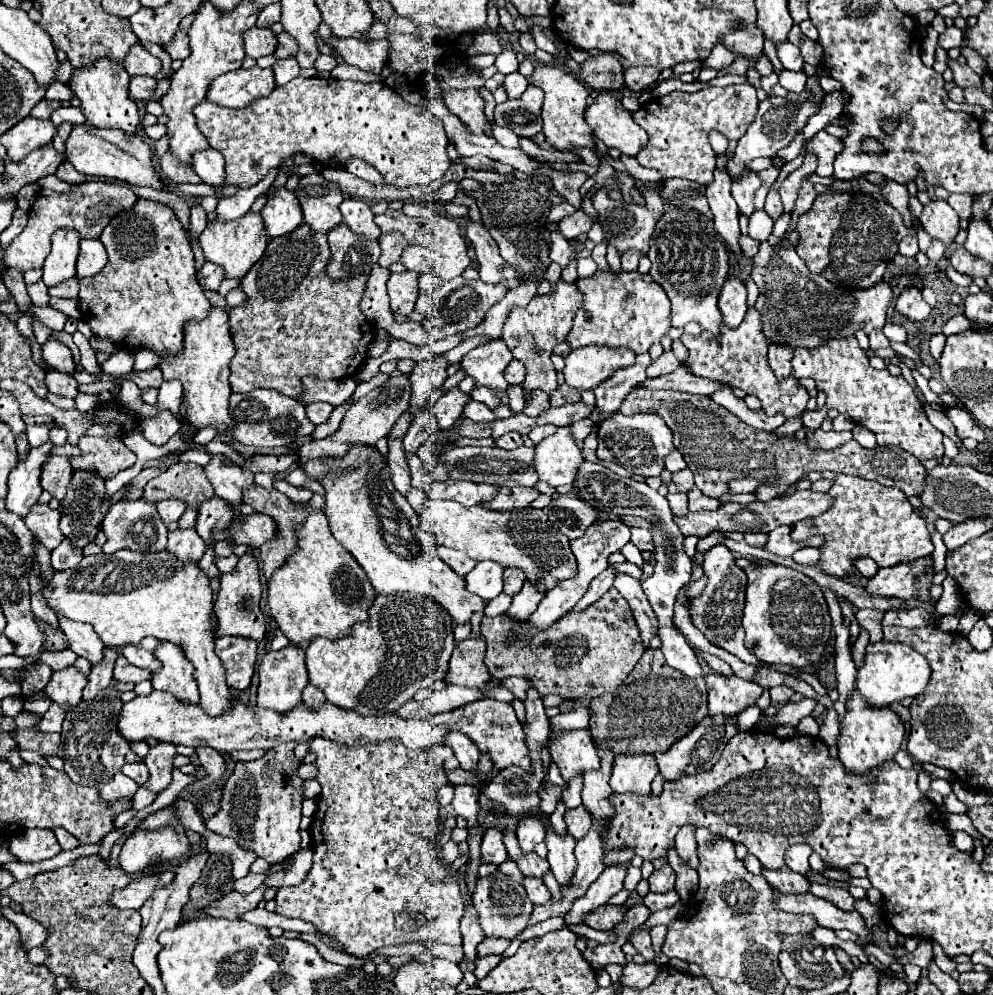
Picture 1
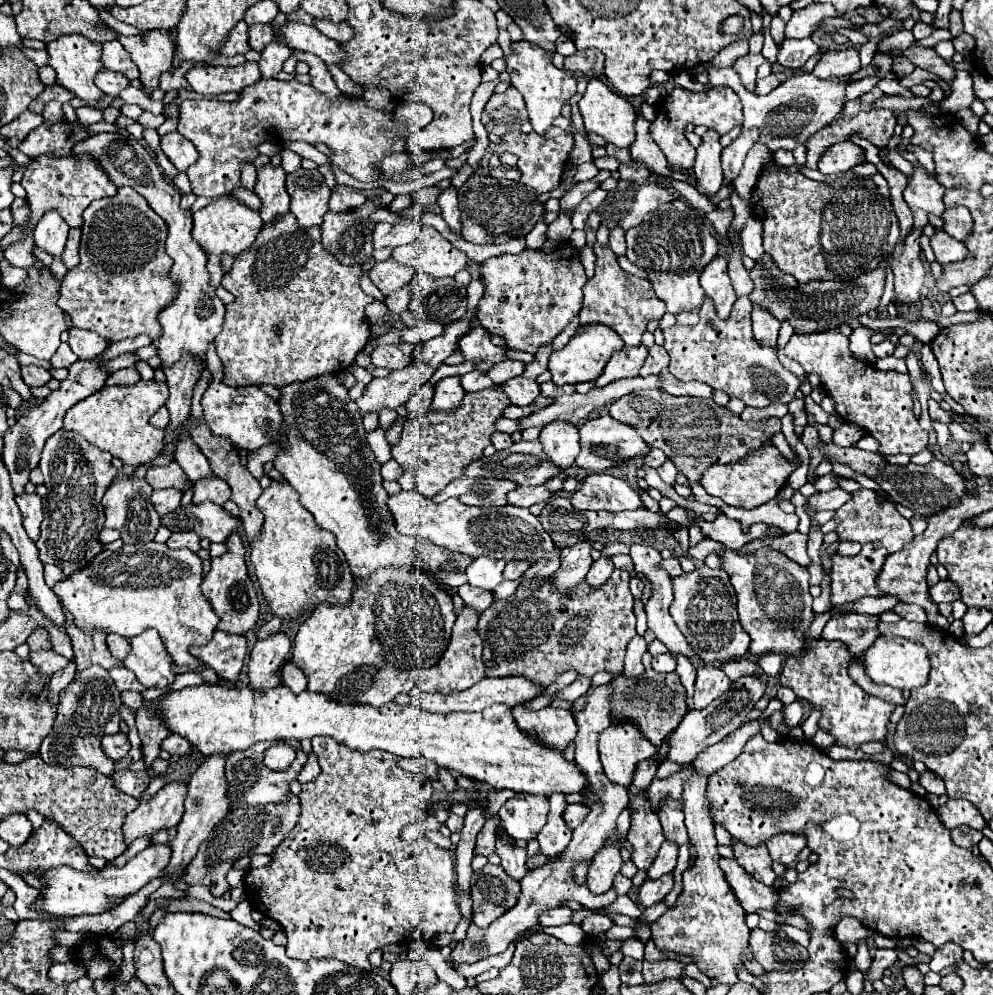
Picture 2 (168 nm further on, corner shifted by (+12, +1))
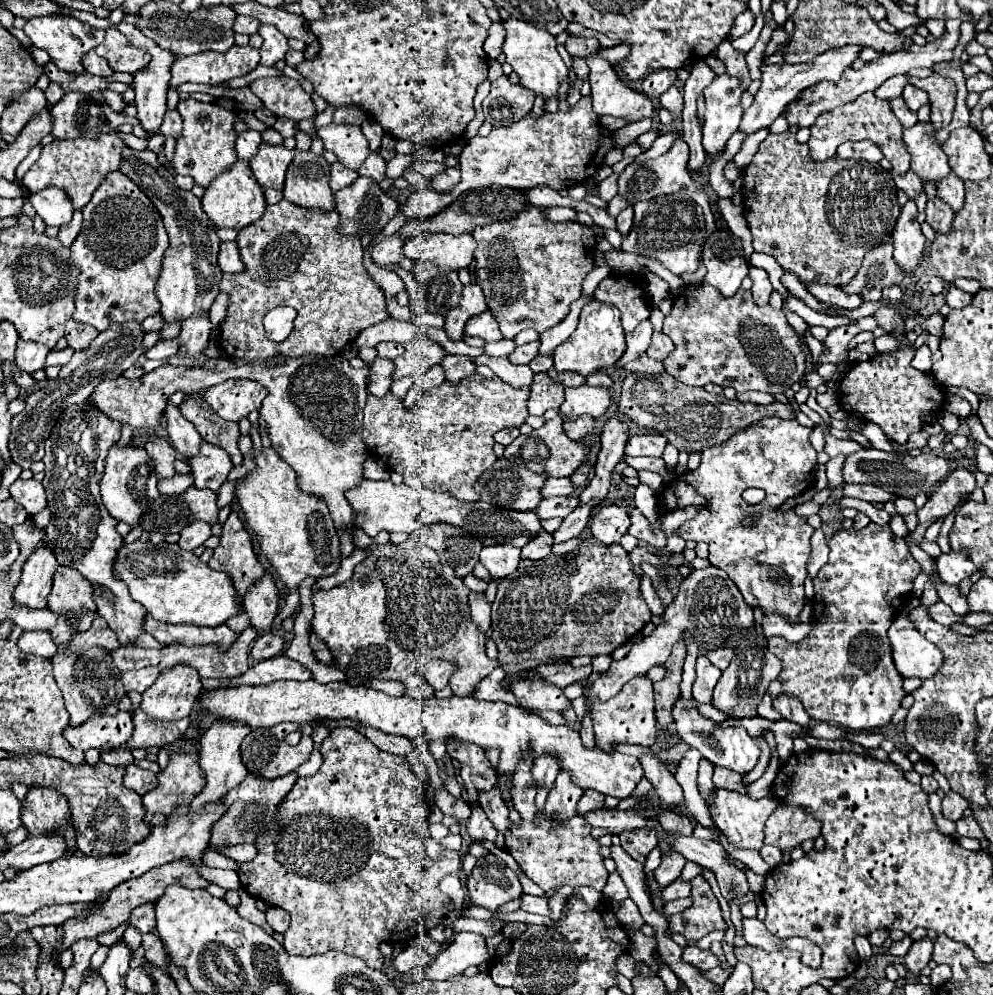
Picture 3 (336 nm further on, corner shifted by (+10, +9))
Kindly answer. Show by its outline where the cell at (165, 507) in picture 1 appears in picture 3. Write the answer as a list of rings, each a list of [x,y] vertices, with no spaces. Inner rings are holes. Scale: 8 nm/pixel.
[[[175,473],[169,479],[159,479],[159,493],[163,493],[163,495],[179,495],[179,493],[187,491],[191,485],[193,485],[191,475]]]

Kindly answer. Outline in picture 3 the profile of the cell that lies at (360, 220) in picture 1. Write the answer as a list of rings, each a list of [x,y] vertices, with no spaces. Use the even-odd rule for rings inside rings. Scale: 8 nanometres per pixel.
[[[337,161],[337,163],[331,165],[331,179],[329,179],[329,185],[331,185],[333,191],[339,191],[339,189],[343,189],[345,185],[351,185],[357,177],[359,177],[357,171],[351,171],[351,169],[347,169],[343,163]]]

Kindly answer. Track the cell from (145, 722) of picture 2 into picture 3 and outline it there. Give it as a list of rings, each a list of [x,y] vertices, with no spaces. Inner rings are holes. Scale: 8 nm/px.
[[[175,665],[159,673],[157,681],[143,693],[141,709],[157,721],[173,721],[191,715],[201,693],[201,677],[191,665]]]

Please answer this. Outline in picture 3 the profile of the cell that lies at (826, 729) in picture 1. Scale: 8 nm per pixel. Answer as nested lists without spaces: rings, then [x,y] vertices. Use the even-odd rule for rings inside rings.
[[[721,647],[721,649],[715,649],[715,651],[707,653],[707,659],[709,659],[715,667],[719,667],[721,671],[729,665],[731,657],[733,657],[733,651],[731,651],[731,649],[727,649],[727,647]]]

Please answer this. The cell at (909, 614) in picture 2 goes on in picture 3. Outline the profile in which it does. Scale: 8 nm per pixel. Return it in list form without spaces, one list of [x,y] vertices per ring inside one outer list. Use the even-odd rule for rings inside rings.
[[[943,601],[931,605],[931,607],[929,607],[929,613],[931,613],[931,617],[933,617],[937,623],[941,623],[941,625],[945,625],[945,627],[951,627],[951,625],[955,625],[955,623],[963,623],[963,617],[957,617],[957,615],[951,611],[951,607],[945,605]]]

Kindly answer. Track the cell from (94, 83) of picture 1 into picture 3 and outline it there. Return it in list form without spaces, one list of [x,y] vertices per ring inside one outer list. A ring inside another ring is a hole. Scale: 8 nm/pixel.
[[[47,15],[47,17],[33,17],[25,23],[23,27],[25,35],[31,39],[33,47],[41,47],[49,53],[51,61],[61,69],[61,71],[67,71],[67,73],[85,73],[83,65],[81,65],[81,57],[95,49],[103,39],[105,39],[105,31],[103,29],[93,29],[91,25],[87,23],[81,23],[79,19],[71,17],[71,15]]]

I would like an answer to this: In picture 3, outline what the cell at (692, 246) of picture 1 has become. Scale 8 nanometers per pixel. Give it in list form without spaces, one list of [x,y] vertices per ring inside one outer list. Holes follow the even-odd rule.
[[[661,195],[649,201],[641,201],[633,205],[635,209],[635,223],[627,237],[623,237],[623,251],[653,257],[659,263],[663,263],[671,273],[685,273],[685,271],[697,271],[699,251],[701,243],[705,241],[705,221],[701,207],[685,197],[685,195]]]

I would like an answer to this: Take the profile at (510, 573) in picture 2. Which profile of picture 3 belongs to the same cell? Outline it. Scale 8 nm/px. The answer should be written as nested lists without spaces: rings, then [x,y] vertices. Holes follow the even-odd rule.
[[[543,529],[543,533],[539,533],[537,537],[533,537],[533,541],[529,541],[523,549],[521,549],[521,557],[523,559],[529,559],[529,561],[535,561],[535,559],[543,559],[549,555],[553,547],[553,537],[551,533],[547,533]]]

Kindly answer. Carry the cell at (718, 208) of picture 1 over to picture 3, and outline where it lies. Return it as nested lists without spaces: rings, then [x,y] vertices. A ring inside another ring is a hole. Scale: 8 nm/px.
[[[717,75],[711,85],[705,87],[705,125],[703,125],[703,147],[709,157],[715,157],[725,149],[727,139],[739,129],[743,107],[741,95],[745,87],[733,75]]]

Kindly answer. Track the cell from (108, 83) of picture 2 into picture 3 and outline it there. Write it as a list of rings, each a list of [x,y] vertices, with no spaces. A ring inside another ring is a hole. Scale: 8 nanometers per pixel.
[[[95,51],[85,53],[81,57],[81,65],[91,75],[99,75],[99,77],[111,77],[113,75],[113,69],[109,69],[109,65],[105,65],[105,59],[103,57],[97,57]]]

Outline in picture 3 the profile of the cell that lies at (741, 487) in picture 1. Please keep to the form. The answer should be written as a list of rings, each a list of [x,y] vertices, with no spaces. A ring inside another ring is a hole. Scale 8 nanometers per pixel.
[[[769,417],[757,421],[749,429],[737,431],[725,443],[707,447],[701,465],[695,471],[675,475],[671,481],[663,483],[657,495],[659,519],[655,525],[651,525],[639,509],[629,511],[629,533],[661,551],[667,545],[661,517],[669,511],[695,507],[699,515],[679,527],[679,537],[685,541],[707,543],[709,563],[727,571],[749,607],[759,605],[765,615],[789,615],[795,621],[803,609],[803,581],[807,577],[811,551],[809,539],[815,529],[807,523],[807,517],[797,515],[795,509],[781,511],[781,505],[807,491],[815,481],[813,467],[817,465],[817,453],[809,443],[809,435],[811,427],[803,427],[795,419],[783,421]],[[747,487],[765,489],[765,499],[757,505],[747,505],[741,497]],[[739,515],[759,517],[751,527],[743,527]]]

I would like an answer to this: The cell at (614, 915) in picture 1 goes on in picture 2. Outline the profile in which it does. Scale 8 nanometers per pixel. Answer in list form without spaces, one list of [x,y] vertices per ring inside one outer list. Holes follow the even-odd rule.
[[[559,907],[559,909],[551,909],[547,913],[543,913],[539,917],[539,923],[543,927],[553,927],[553,925],[565,925],[565,923],[571,923],[573,919],[573,911],[569,907]]]

